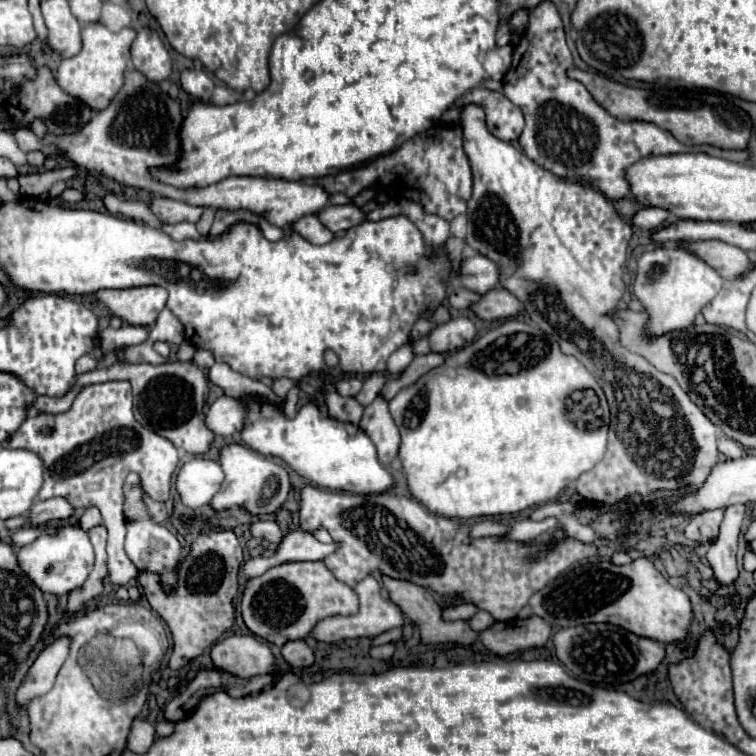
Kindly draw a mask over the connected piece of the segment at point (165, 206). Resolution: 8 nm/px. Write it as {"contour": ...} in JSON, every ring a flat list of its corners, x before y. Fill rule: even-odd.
{"contour":[[155,196,149,202,151,212,165,224,177,224,177,222,197,222,203,214,203,208,189,206,179,200,169,200,163,196]]}

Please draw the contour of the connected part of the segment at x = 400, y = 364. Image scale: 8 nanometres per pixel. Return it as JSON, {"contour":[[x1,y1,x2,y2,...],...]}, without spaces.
{"contour":[[407,342,407,344,403,344,401,348,397,348,391,356,389,356,389,360,387,360,387,370,391,372,391,374,401,374,409,364,411,364,411,360,413,360,413,344,411,342]]}

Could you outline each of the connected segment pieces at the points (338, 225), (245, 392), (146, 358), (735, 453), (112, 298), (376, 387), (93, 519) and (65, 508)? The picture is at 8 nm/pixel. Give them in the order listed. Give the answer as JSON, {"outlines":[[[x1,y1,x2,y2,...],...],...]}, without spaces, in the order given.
{"outlines":[[[345,204,345,206,327,206,325,210,319,212,319,220,331,232,339,232,339,230,349,230,355,224,361,224,365,216,357,206]],[[215,362,209,370,209,380,215,382,219,388,223,388,225,396,231,398,245,398,245,396,261,396,261,400,273,400,273,404,281,404,283,400,273,394,273,390,249,376,243,376,229,368,225,362]],[[145,340,137,346,129,346,121,352,121,360,123,362,149,362,149,364,161,364,161,362,167,362,167,358,159,356,155,350,153,350,153,340]],[[729,438,719,442,719,452,725,454,727,458,741,458,743,456,743,448,735,440,729,440]],[[161,286,99,290,99,292,95,292,95,296,115,316,119,316,121,320,125,320,133,326,153,324,167,302,167,290]],[[373,372,373,374,363,382,363,390,355,396,357,402,361,402,363,406,371,404,371,402,377,398,377,394,381,392,381,388,385,386,385,382,387,382,387,376,385,376,385,374]],[[91,506,91,508,87,508,87,510,85,510,85,514,81,516,79,526,81,526,83,530,89,530,89,528,93,528,93,526,101,524,101,522,103,522,103,520,101,520,101,512,99,512,95,506]],[[49,498,49,500,37,500,29,512,29,526,37,528,37,526,47,526,49,522,59,522,59,520,69,520,69,516,73,514,73,506,65,500,65,498]]]}

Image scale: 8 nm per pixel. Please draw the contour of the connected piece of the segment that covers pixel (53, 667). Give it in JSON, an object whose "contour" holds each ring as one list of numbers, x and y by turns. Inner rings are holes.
{"contour":[[59,638,37,656,37,660,27,670,25,680,19,684,15,692,17,706,27,706,31,700,47,694,53,688,55,676,61,664,65,662,67,654,69,654,69,640]]}

